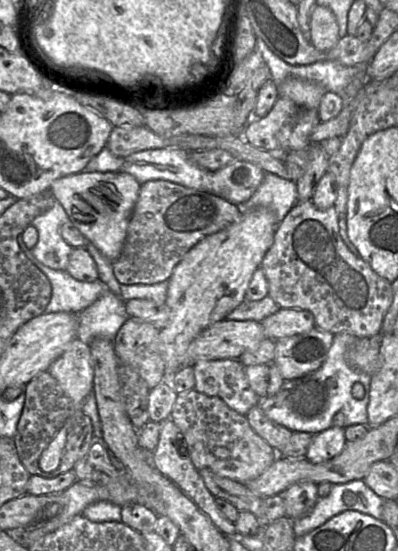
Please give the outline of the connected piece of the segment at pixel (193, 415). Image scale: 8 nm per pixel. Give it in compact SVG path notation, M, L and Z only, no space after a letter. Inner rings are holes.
M195 388L177 394L169 418L184 437L188 455L198 471L207 468L218 476L246 484L278 458L278 453L251 428L245 415L229 408L219 397L205 395Z

